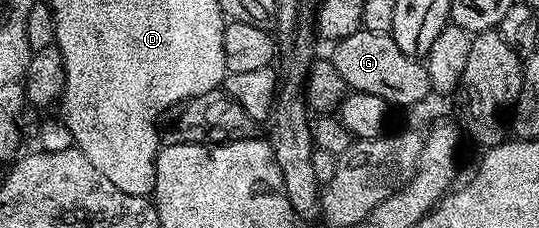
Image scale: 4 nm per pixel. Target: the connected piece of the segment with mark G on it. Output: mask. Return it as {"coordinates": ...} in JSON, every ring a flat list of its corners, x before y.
{"coordinates":[[358,31,353,37,345,37,334,44,335,52,329,55,331,64,341,73,351,91,373,93,388,105,411,107,432,94,431,81,426,66,420,60,409,57,397,49,397,41,382,31]]}

